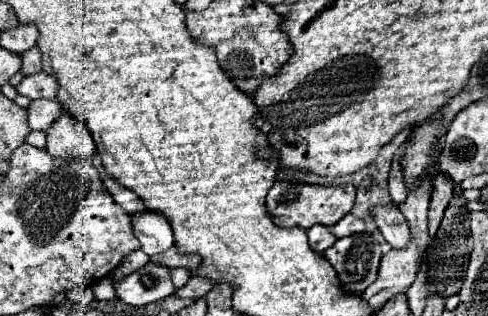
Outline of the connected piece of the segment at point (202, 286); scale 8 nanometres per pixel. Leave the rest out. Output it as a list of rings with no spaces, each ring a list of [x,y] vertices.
[[[189,278],[189,282],[183,288],[175,290],[177,298],[203,298],[203,294],[207,294],[213,288],[213,284],[207,278]]]

